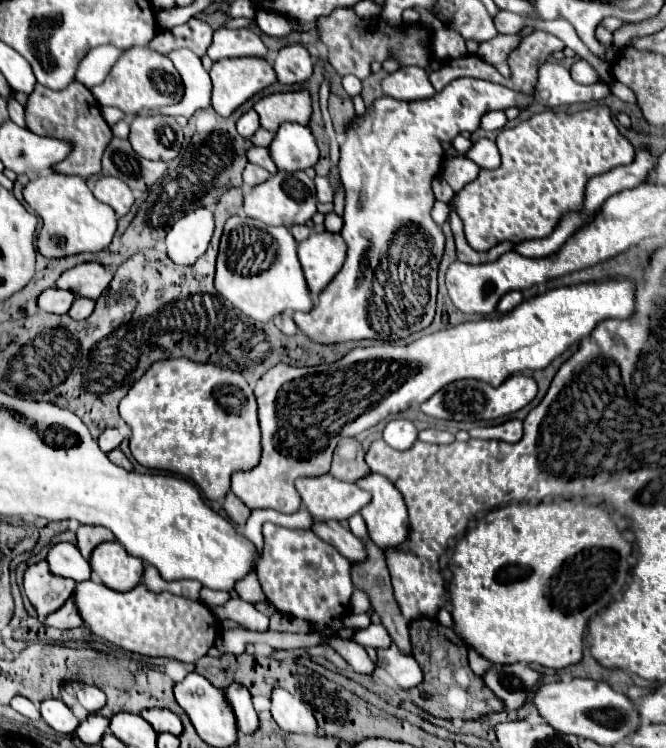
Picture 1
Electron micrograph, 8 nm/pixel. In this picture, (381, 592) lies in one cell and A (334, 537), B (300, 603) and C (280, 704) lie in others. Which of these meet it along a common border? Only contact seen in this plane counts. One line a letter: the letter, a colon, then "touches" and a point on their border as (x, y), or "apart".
A: touches (365, 553)
B: touches (350, 576)
C: apart

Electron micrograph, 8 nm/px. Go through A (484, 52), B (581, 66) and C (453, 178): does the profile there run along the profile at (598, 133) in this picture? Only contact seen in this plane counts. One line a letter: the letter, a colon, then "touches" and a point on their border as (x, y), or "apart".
A: apart
B: apart
C: touches (469, 181)

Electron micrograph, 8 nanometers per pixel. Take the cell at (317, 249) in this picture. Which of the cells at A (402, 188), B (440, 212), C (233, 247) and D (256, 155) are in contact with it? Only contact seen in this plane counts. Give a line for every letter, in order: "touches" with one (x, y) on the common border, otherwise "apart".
A: touches (341, 266)
B: apart
C: touches (303, 272)
D: apart

